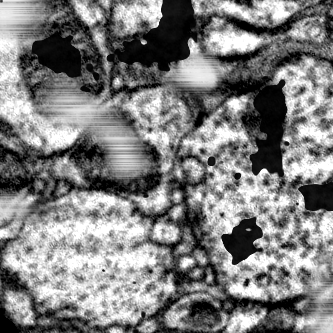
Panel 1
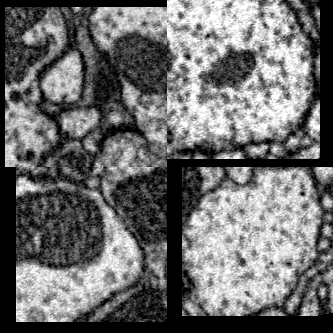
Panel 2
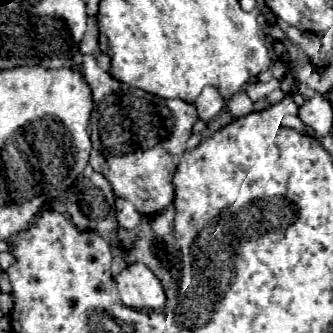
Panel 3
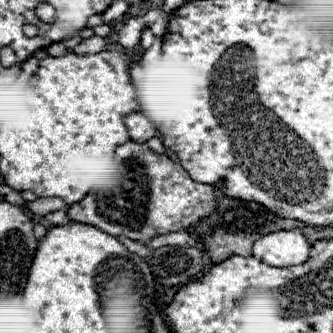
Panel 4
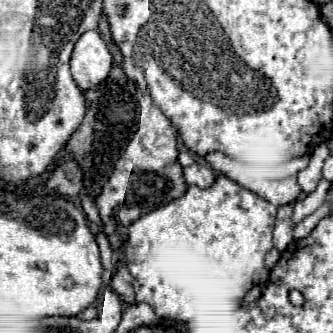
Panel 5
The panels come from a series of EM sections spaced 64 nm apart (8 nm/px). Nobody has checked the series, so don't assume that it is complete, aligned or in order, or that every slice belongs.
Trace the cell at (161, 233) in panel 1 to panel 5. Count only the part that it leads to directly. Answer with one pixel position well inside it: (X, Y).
(199, 174)

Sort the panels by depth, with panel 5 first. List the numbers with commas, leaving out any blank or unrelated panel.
5, 4, 3, 2, 1

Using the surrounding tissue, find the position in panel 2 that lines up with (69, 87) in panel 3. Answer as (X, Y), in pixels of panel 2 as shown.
(129, 268)

